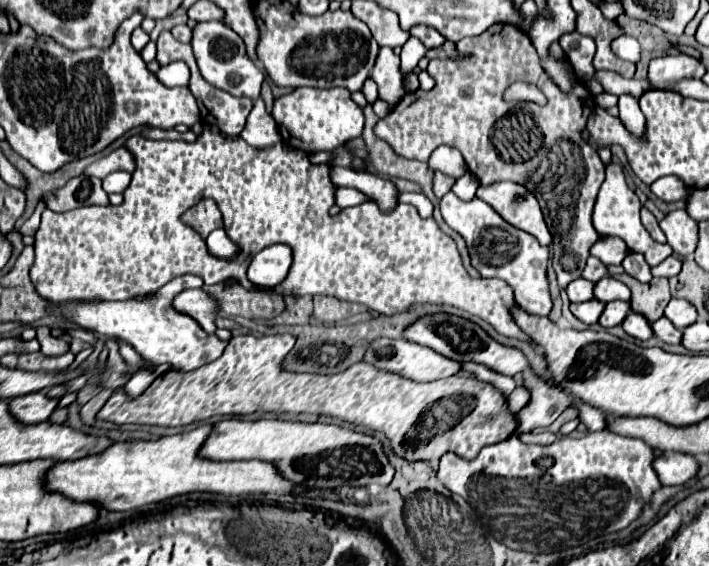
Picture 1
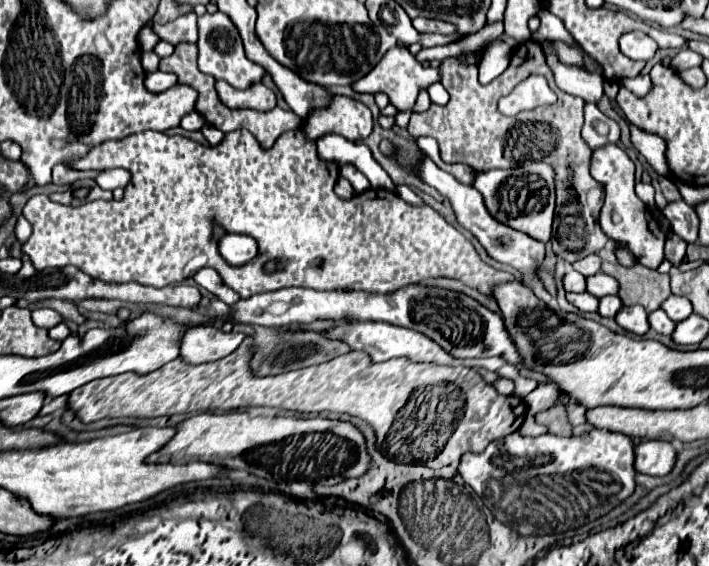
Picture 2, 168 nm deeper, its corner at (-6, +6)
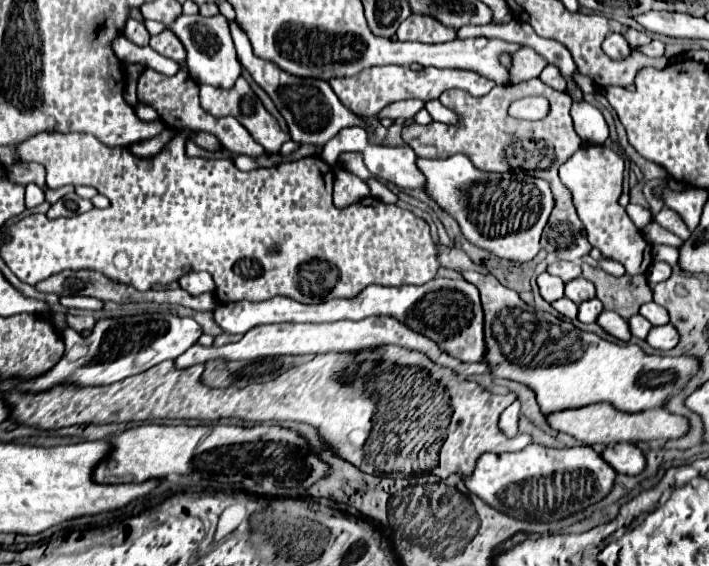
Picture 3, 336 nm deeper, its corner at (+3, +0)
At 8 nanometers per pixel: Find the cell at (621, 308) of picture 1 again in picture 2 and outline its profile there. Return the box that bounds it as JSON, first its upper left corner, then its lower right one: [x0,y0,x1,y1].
[598,296,622,316]

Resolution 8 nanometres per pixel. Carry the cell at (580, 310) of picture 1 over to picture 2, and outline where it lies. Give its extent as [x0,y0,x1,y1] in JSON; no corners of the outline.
[566,292,598,312]

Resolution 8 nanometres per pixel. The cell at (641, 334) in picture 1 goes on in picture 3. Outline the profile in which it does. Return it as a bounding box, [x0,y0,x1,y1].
[597,312,631,342]

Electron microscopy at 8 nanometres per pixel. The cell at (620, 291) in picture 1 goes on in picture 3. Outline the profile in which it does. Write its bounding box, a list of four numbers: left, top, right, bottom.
[565,278,595,304]

